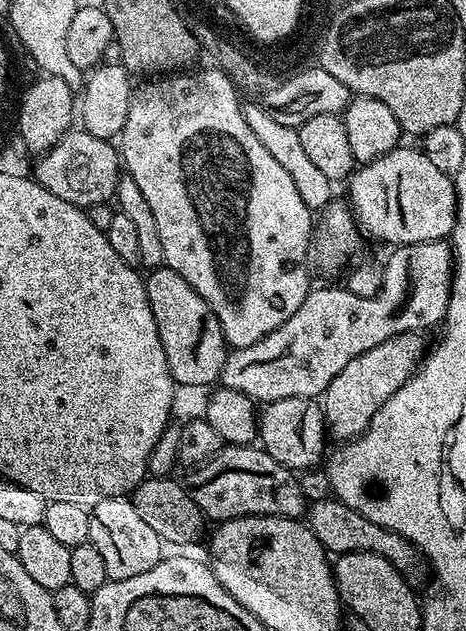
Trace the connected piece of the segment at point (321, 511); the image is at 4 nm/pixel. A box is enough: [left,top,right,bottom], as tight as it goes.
[305,496,421,576]

